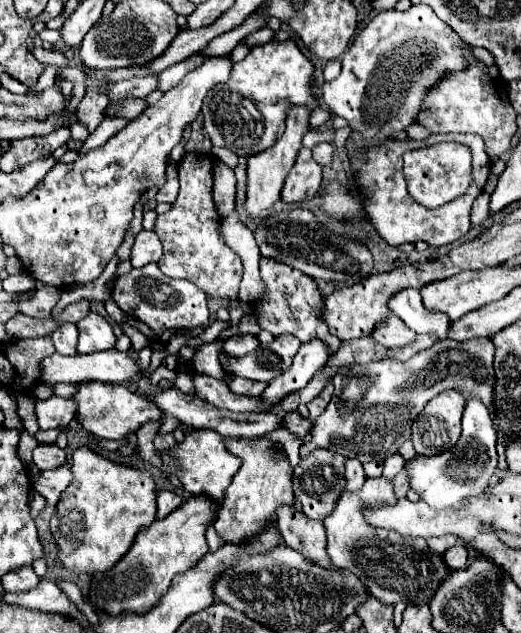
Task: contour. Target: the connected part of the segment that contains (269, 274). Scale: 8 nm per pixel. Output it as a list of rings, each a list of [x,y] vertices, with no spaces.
[[[272,259],[260,261],[260,273],[268,285],[264,299],[260,299],[256,305],[256,309],[260,311],[260,317],[258,317],[260,327],[270,331],[272,335],[290,333],[290,335],[298,337],[302,343],[306,343],[308,339],[320,339],[328,345],[328,355],[334,355],[338,351],[338,347],[342,345],[342,341],[328,335],[328,327],[324,327],[324,321],[316,319],[316,307],[320,307],[320,299],[322,299],[316,281],[312,277],[304,275],[302,271],[296,271],[288,265],[276,263]]]

